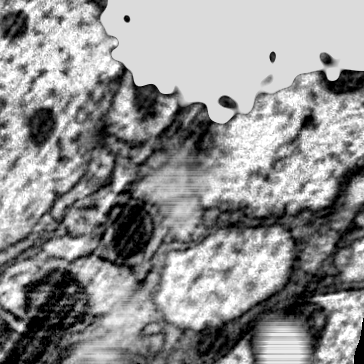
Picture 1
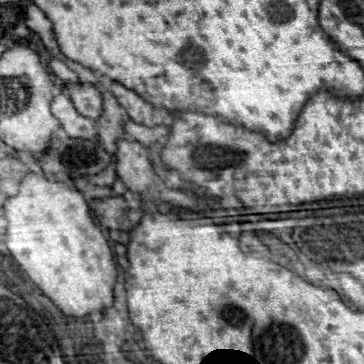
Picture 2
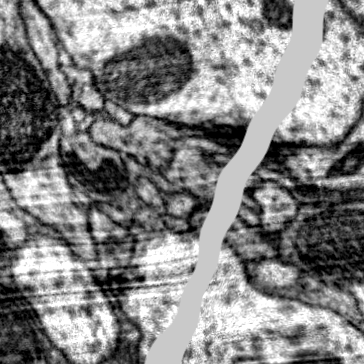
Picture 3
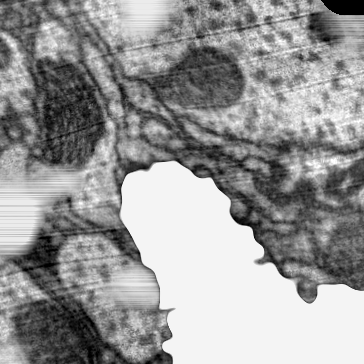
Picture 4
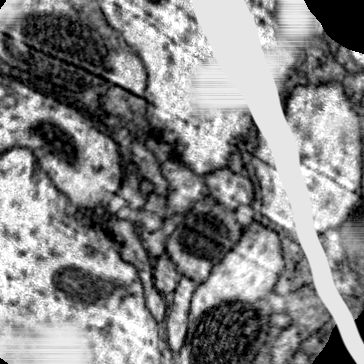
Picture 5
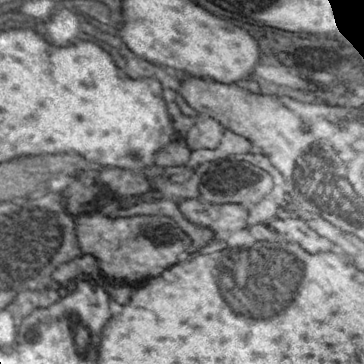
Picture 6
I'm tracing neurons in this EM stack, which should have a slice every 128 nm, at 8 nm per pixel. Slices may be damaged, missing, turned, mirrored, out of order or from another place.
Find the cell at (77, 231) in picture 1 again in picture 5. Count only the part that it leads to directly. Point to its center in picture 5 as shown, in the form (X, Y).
(165, 279)

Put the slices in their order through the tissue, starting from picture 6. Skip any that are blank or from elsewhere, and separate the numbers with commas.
6, 3, 4, 5, 1, 2

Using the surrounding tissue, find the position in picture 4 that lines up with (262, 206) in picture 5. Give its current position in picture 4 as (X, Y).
(118, 232)

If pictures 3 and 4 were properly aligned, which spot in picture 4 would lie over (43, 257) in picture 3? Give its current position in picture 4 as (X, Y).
(93, 264)

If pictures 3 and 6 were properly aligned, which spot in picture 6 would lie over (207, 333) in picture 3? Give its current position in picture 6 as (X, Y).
(83, 95)

